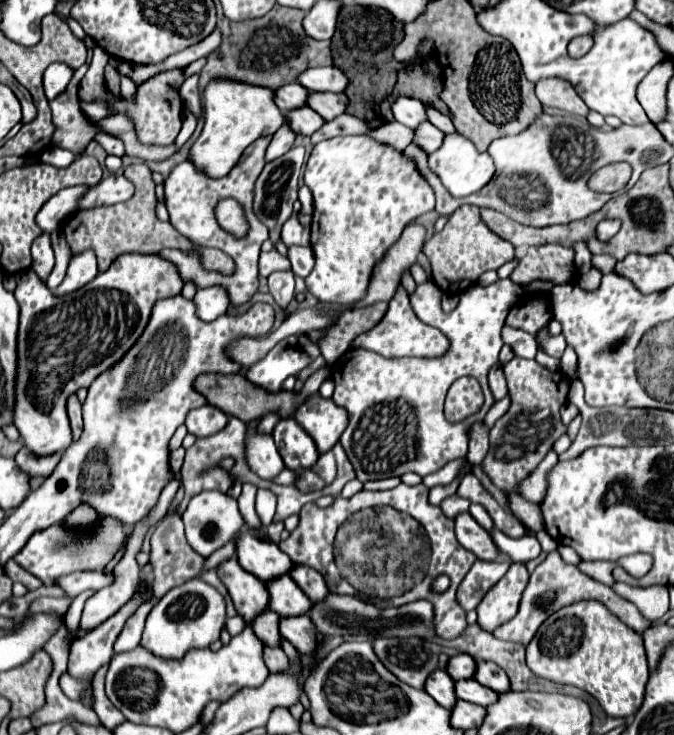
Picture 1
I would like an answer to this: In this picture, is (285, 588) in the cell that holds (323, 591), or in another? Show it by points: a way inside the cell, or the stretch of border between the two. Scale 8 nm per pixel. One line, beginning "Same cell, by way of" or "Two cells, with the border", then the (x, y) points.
Two cells, with the border (289, 575), (312, 603)

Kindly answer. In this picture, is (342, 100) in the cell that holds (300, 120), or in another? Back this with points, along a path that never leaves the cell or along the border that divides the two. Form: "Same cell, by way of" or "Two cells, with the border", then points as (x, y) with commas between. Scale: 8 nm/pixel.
Two cells, with the border (307, 106), (310, 106), (313, 110), (315, 110), (315, 112), (317, 112), (317, 114), (320, 114), (323, 118), (325, 118), (326, 121)

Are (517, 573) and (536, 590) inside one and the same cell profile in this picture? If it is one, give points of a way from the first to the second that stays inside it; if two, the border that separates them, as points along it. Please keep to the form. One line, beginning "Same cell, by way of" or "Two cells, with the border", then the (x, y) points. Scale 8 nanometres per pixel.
Two cells, with the border (493, 633), (497, 626), (508, 622), (517, 614), (522, 593), (529, 583), (530, 574)

